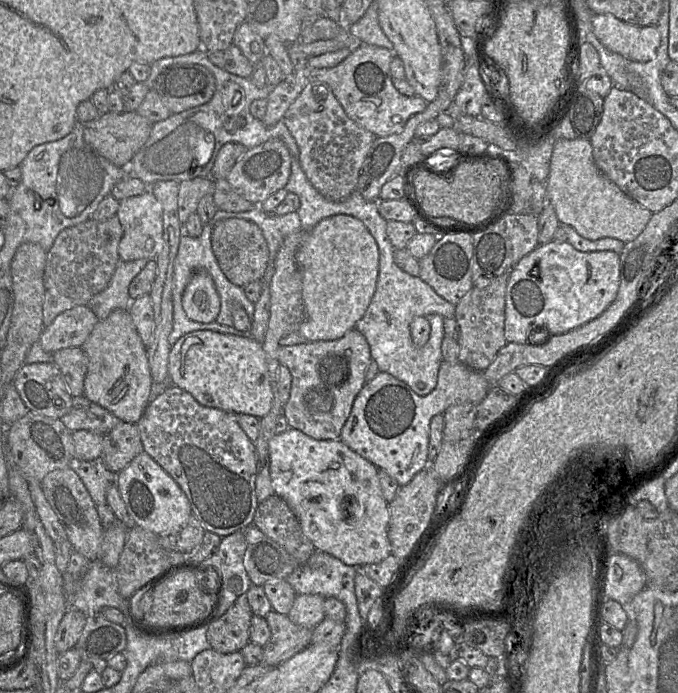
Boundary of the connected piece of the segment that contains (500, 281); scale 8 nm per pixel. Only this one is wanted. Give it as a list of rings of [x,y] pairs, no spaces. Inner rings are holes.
[[[505,272],[485,288],[472,287],[456,305],[455,319],[460,328],[460,335],[457,340],[459,344],[458,361],[472,370],[483,372],[487,369],[497,352],[507,343],[504,334],[505,294],[510,273]]]

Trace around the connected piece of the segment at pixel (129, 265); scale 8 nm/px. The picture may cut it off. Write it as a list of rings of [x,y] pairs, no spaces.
[[[151,259],[120,260],[107,287],[96,294],[87,304],[99,321],[105,320],[112,311],[128,309],[131,299],[129,285]]]

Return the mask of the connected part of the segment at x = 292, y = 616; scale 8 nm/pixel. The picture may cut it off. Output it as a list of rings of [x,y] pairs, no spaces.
[[[297,594],[287,616],[294,624],[313,629],[326,617],[324,600],[321,595]]]

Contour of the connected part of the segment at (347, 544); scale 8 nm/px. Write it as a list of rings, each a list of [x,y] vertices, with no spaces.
[[[295,428],[275,434],[270,439],[269,456],[274,493],[289,505],[316,550],[354,567],[379,563],[391,554],[388,502],[383,496],[378,468],[374,464],[350,449],[341,439],[316,440]]]

